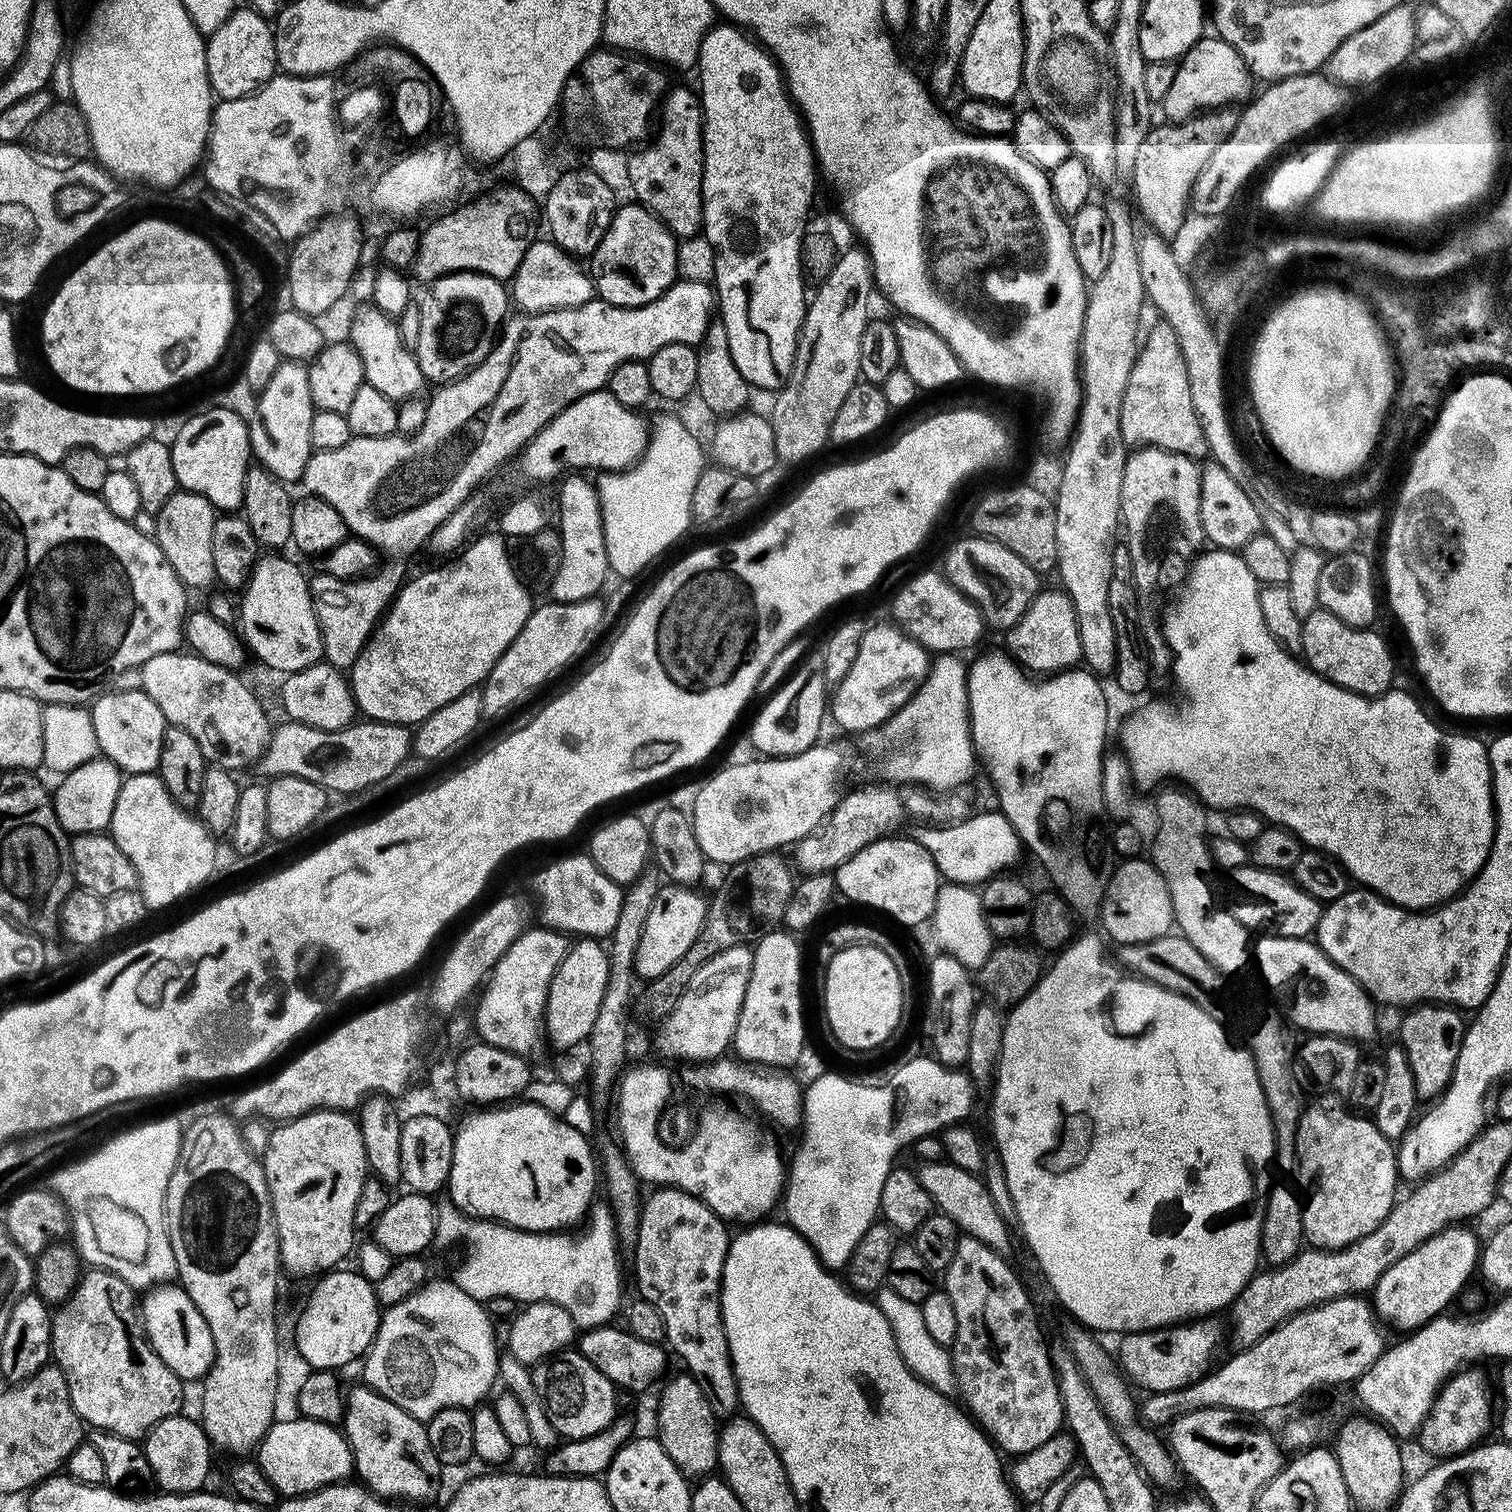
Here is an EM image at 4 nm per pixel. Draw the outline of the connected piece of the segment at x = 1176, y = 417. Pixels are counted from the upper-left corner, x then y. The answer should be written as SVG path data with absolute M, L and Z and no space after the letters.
M1163 320L1157 323L1143 339L1123 392L1121 435L1128 446L1152 445L1200 458L1207 445L1193 408L1185 360L1172 327Z

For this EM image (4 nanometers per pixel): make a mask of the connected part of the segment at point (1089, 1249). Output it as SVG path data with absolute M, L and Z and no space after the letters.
M1099 931L1088 932L1085 936L1077 935L1059 953L1060 956L1052 964L1052 969L1045 971L1040 981L1007 1013L1004 1023L1004 1037L1002 1038L999 1063L996 1065L994 1083L991 1085L992 1092L992 1140L994 1149L1001 1158L1002 1166L1005 1167L1006 1182L1009 1184L1010 1196L1017 1207L1020 1219L1019 1231L1024 1231L1024 1240L1032 1251L1034 1259L1040 1263L1048 1284L1052 1287L1054 1295L1060 1299L1060 1304L1069 1312L1069 1317L1075 1318L1089 1330L1100 1332L1116 1332L1115 1334L1127 1334L1129 1332L1149 1332L1151 1328L1166 1328L1181 1322L1192 1322L1197 1318L1208 1318L1219 1308L1227 1309L1236 1297L1247 1286L1248 1281L1256 1275L1258 1265L1261 1263L1260 1254L1260 1227L1264 1221L1264 1207L1268 1205L1268 1194L1274 1183L1274 1161L1276 1159L1276 1139L1274 1138L1274 1126L1270 1118L1270 1110L1266 1106L1266 1098L1262 1094L1262 1082L1258 1078L1256 1064L1252 1061L1252 1053L1247 1047L1235 1044L1228 1037L1226 1029L1220 1025L1221 1021L1212 1016L1206 1010L1202 1010L1190 998L1186 998L1177 992L1166 990L1149 980L1142 980L1139 976L1125 970L1108 953L1109 945L1105 937Z

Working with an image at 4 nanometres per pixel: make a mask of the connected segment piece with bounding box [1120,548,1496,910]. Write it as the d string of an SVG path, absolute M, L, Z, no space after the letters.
M1212 548L1201 551L1192 561L1182 587L1175 593L1176 601L1169 606L1162 622L1164 639L1174 657L1170 672L1176 675L1176 684L1185 695L1184 702L1178 710L1164 700L1152 700L1125 718L1120 728L1120 744L1124 748L1120 748L1128 760L1133 785L1137 789L1156 790L1168 782L1163 780L1177 776L1181 780L1177 781L1191 789L1200 803L1209 809L1257 812L1269 825L1293 832L1305 849L1331 856L1344 867L1357 885L1377 892L1399 908L1427 910L1451 900L1468 881L1477 876L1480 867L1488 861L1496 833L1496 806L1492 799L1492 767L1488 761L1488 744L1476 736L1463 736L1460 732L1447 732L1439 728L1408 692L1389 690L1380 696L1363 696L1330 682L1325 676L1319 676L1303 659L1297 658L1284 645L1279 644L1270 630L1266 630L1266 622L1262 622L1262 610L1258 606L1260 589L1261 585L1254 574L1250 574L1243 555L1235 551Z

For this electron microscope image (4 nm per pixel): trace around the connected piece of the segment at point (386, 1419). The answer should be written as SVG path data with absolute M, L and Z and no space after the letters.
M357 1384L357 1388L347 1389L342 1421L342 1431L352 1451L355 1475L381 1498L401 1496L396 1498L413 1500L416 1504L434 1499L436 1475L442 1471L442 1465L430 1446L425 1421L416 1420L402 1410L402 1406L390 1402L390 1398L378 1394L367 1384Z

